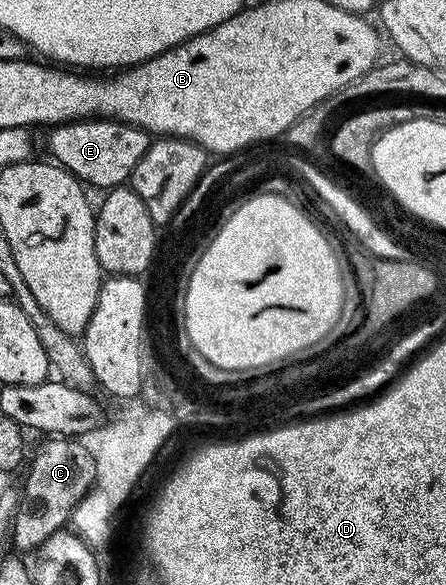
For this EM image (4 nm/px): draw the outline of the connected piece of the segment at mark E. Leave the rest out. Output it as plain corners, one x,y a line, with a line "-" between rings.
78,119
73,123
59,123
51,126
50,131
50,155
57,166
66,168
71,175
75,175
83,184
91,183
94,187
111,189
121,187
129,180
130,174
136,168
137,163
146,153
152,142
151,132
137,127
131,123
121,123
119,119

